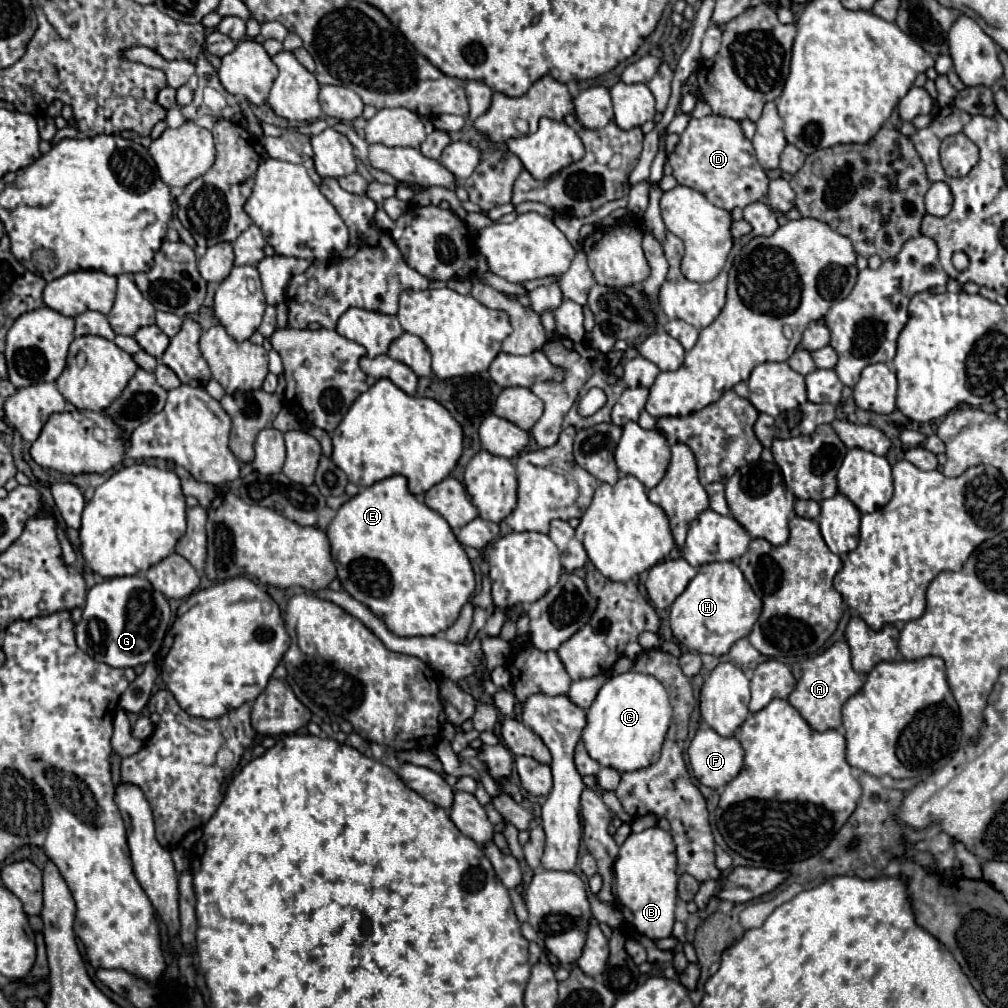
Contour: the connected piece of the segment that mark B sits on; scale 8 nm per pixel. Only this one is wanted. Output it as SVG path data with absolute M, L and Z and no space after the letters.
M659 827L645 829L643 833L631 833L619 849L619 857L613 867L617 883L617 899L623 905L623 913L629 925L649 939L663 939L671 935L675 923L675 899L677 899L677 875L675 875L675 843L671 835Z

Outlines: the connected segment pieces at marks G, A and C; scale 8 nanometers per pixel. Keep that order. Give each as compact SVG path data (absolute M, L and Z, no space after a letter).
M145 577L105 579L87 593L83 617L75 627L77 645L95 661L111 667L137 667L151 663L161 649L163 637L171 621L169 601L155 591Z
M845 641L831 645L827 651L823 651L813 659L795 663L793 675L797 679L797 687L789 695L789 703L801 713L801 717L809 723L809 727L819 733L841 727L843 703L863 687L863 677L851 667L851 653Z
M627 671L607 679L599 689L587 711L587 725L581 739L589 755L603 767L613 767L617 771L643 769L659 759L671 713L669 695L655 677Z

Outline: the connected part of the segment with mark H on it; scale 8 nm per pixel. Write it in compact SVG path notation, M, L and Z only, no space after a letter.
M734 562L707 563L691 579L687 589L671 605L671 631L675 639L699 653L711 653L721 657L729 653L731 645L747 637L761 615L761 599L753 593L751 585L743 577Z

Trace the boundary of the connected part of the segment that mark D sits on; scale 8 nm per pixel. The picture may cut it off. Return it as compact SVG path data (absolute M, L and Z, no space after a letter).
M707 115L701 119L691 117L675 151L667 157L667 163L673 167L673 175L679 185L697 189L713 205L729 213L767 197L769 177L759 167L751 141L743 137L739 123L733 119L723 119L717 115Z

